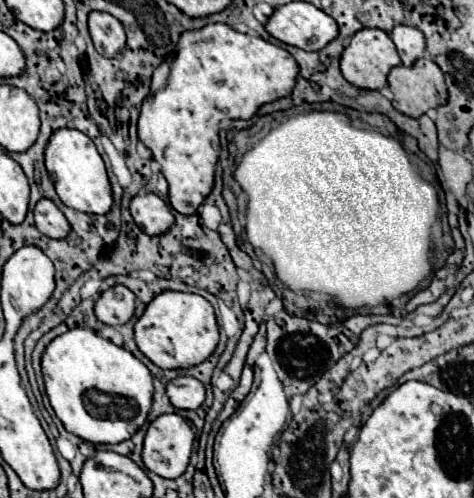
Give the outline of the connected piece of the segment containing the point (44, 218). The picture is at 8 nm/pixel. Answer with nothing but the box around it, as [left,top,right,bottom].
[34,198,70,238]

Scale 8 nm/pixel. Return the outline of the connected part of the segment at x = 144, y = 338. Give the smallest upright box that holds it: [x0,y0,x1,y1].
[134,290,218,368]

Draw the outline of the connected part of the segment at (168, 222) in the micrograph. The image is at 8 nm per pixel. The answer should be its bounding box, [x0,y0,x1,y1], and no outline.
[130,192,174,236]

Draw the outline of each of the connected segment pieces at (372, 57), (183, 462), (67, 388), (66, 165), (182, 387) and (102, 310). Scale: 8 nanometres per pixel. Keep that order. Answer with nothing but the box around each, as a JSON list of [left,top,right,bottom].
[[340,28,402,90],[142,414,194,478],[42,328,154,444],[44,128,112,214],[166,376,204,410],[94,284,136,326]]

